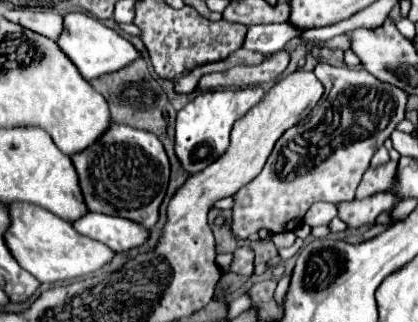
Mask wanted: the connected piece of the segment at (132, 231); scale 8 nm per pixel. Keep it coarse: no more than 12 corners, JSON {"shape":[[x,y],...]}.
{"shape":[[86,212],[72,226],[114,252],[148,240],[148,230],[122,218]]}

